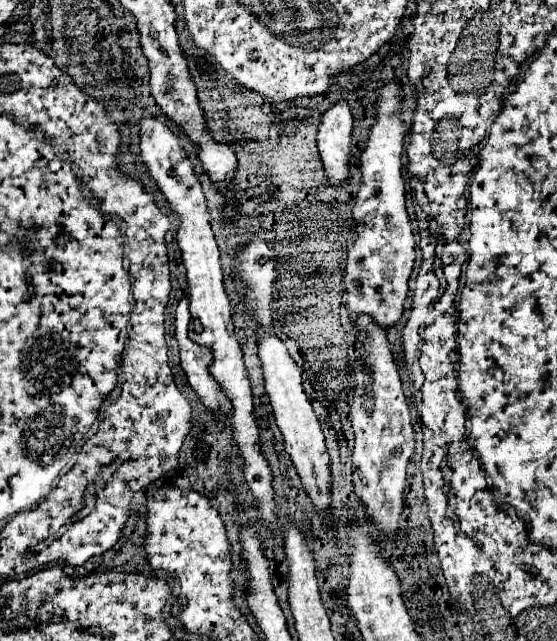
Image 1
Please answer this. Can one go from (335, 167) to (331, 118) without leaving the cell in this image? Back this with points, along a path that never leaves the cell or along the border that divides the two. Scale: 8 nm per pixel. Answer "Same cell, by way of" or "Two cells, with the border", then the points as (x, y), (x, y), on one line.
Same cell, by way of (331, 143)

